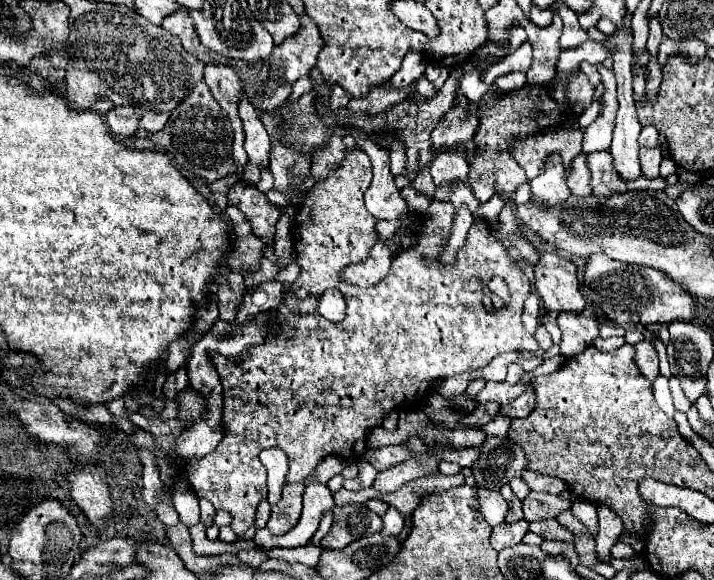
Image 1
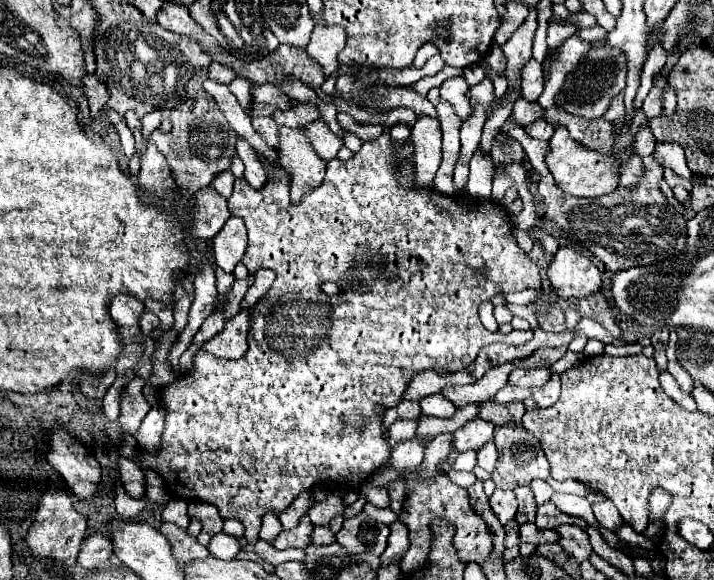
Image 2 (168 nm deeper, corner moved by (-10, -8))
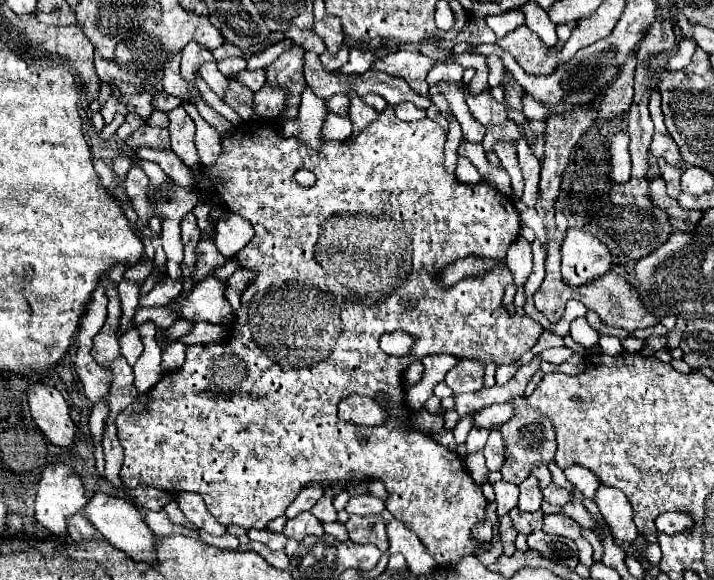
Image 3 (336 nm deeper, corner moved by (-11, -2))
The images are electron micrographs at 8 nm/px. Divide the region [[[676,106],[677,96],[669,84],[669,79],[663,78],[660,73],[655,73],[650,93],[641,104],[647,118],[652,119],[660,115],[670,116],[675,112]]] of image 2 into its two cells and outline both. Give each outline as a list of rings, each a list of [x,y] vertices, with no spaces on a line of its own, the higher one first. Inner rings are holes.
[[[655,73],[650,93],[646,95],[643,104],[641,104],[648,119],[663,115],[663,98],[668,84],[668,78],[663,78],[660,73]]]
[[[668,84],[665,90],[665,97],[663,98],[663,115],[672,115],[675,112],[676,106],[677,96],[675,96],[674,89]]]

